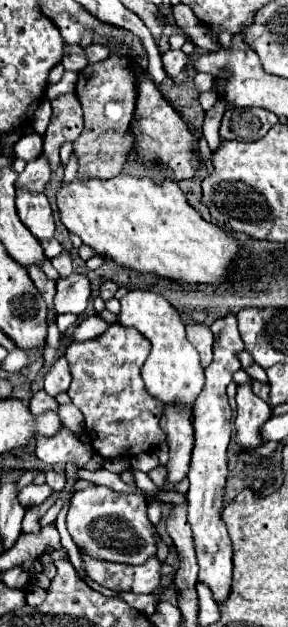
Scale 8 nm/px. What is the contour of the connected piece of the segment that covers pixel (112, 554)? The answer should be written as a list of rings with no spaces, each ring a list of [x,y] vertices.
[[[92,485],[76,491],[66,517],[68,531],[78,547],[88,555],[114,563],[144,565],[156,555],[158,531],[146,515],[146,499],[136,493],[116,493],[110,487]]]

